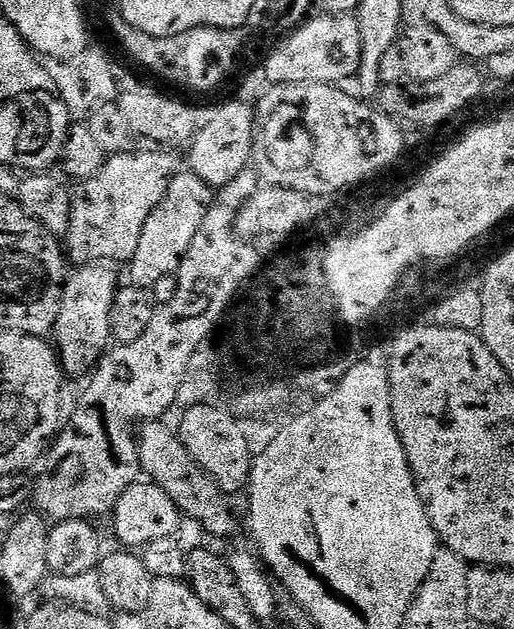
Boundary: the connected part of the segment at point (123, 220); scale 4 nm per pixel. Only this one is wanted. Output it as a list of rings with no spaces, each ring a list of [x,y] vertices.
[[[147,148],[144,154],[137,153],[130,152],[108,157],[101,169],[80,185],[83,187],[80,188],[79,195],[74,195],[71,204],[71,229],[65,235],[65,246],[70,257],[76,258],[76,263],[127,264],[137,252],[137,243],[141,241],[141,228],[145,228],[145,220],[149,220],[153,208],[161,204],[172,178],[177,173],[175,158],[171,155],[174,153],[164,152],[159,148]]]

